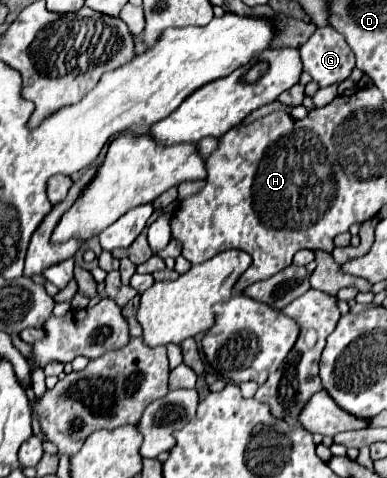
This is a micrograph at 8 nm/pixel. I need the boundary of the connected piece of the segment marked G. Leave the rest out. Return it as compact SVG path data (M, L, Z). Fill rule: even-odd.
M331 26L315 30L311 40L301 48L301 60L303 70L319 84L319 88L343 82L355 66L353 50Z

